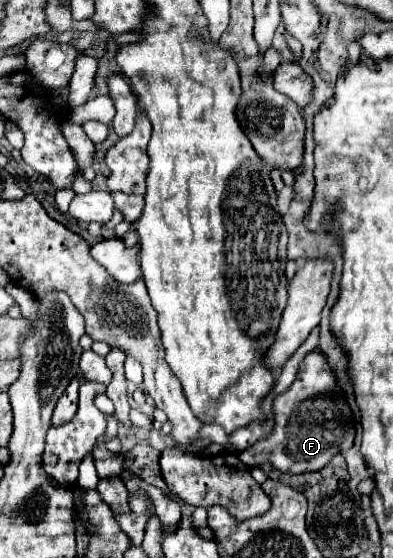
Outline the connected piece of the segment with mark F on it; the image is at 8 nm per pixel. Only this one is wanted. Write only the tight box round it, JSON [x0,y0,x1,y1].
[239,350,355,474]

